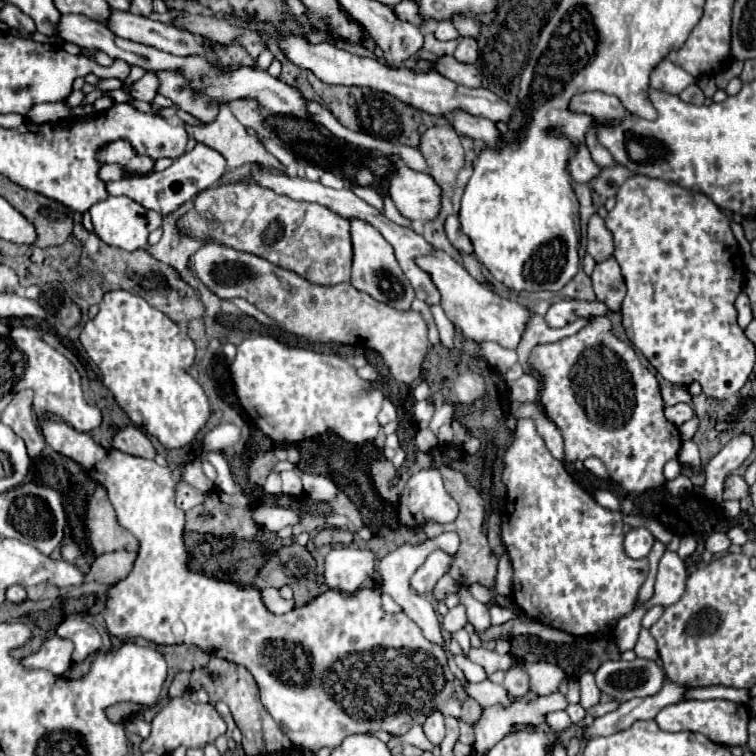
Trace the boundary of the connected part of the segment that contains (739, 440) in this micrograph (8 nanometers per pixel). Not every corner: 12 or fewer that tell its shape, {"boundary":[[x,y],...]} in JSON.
{"boundary":[[739,434],[705,464],[705,494],[723,502],[723,482],[751,454],[751,436]]}

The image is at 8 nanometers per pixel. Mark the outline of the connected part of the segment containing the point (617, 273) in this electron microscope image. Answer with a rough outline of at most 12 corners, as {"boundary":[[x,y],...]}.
{"boundary":[[617,260],[597,262],[591,274],[597,300],[613,312],[627,292]]}

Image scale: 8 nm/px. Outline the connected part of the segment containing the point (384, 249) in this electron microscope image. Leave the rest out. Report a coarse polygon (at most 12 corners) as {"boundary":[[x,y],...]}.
{"boundary":[[351,218],[351,284],[397,310],[415,298],[393,248]]}

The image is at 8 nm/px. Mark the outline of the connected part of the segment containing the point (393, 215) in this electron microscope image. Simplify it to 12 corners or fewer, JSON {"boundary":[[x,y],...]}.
{"boundary":[[385,196],[385,216],[391,222],[411,226],[411,220],[397,212],[393,200]]}

